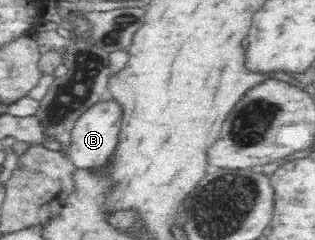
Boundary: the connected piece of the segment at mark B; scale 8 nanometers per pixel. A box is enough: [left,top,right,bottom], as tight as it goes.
[68,97,122,168]

